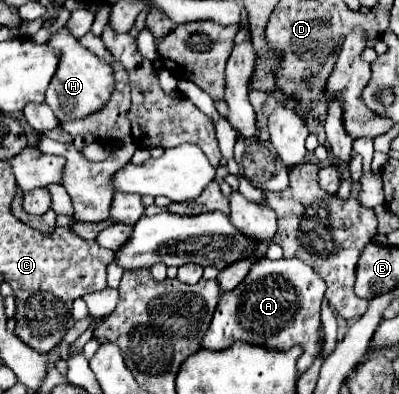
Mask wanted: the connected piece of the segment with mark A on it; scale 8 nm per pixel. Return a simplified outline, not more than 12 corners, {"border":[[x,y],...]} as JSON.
{"border":[[259,259],[223,293],[203,347],[321,353],[325,281]]}

